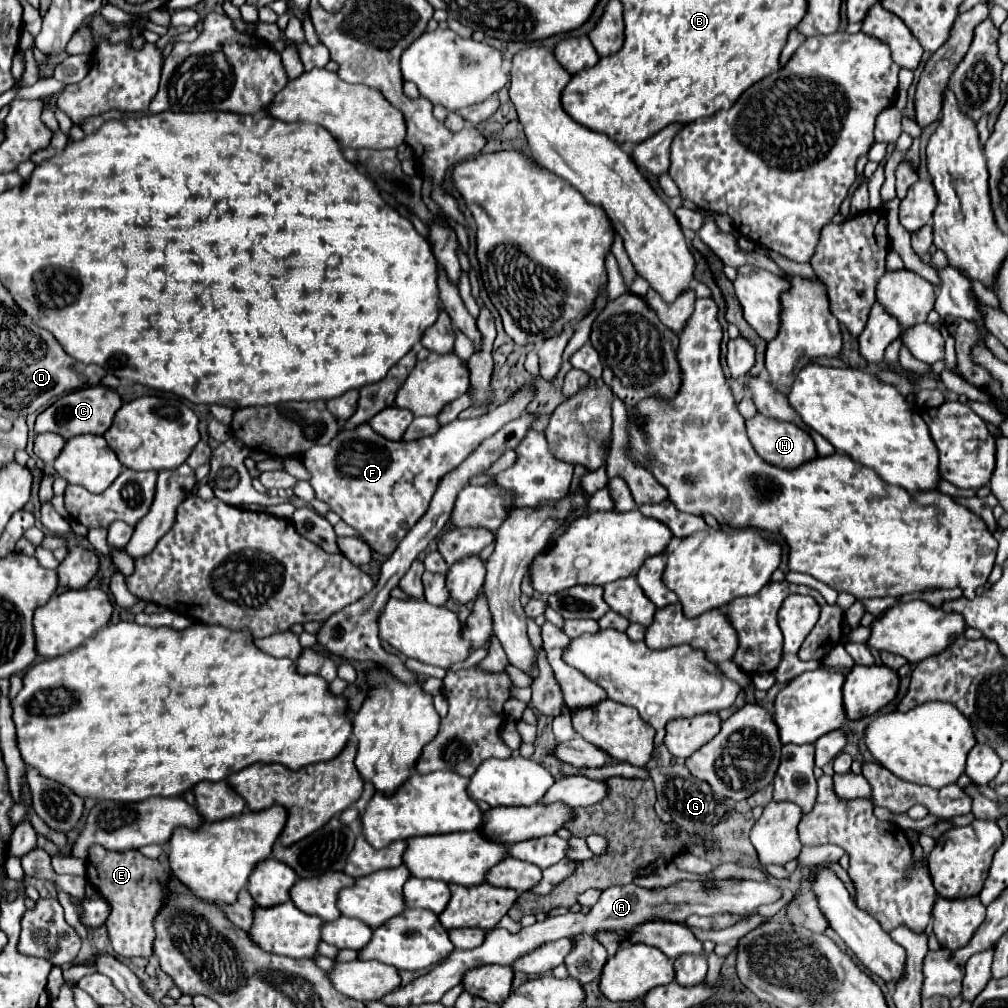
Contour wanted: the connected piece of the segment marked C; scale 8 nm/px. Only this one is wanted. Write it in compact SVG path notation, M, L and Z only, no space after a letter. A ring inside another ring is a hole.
M96 385L96 387L86 387L86 389L78 389L72 391L64 397L60 397L56 403L52 403L46 411L42 411L36 419L36 433L58 433L64 439L76 437L76 435L84 435L84 433L92 433L92 435L102 435L108 425L112 425L114 413L120 409L122 399L118 397L118 393L114 389L108 389L104 385Z

